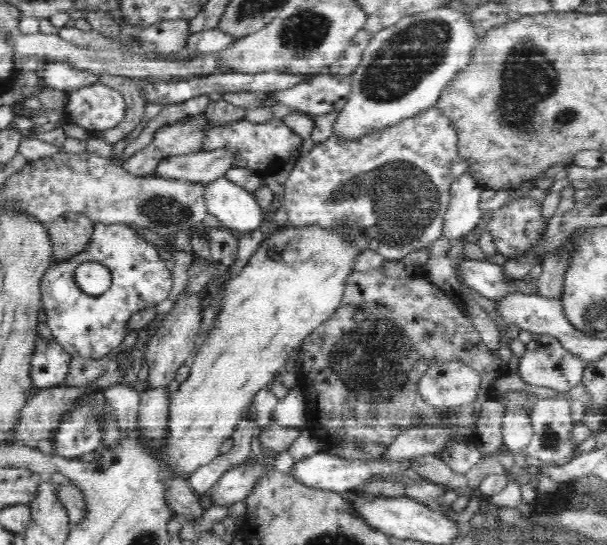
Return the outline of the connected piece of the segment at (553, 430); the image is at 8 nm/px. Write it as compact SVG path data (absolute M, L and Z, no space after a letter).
M557 398L543 399L535 407L535 413L531 415L535 435L531 439L528 455L539 459L542 464L549 463L549 465L554 465L555 467L569 465L577 457L577 443L573 439L573 429L575 429L576 422L571 415L573 415L573 411L571 411L569 401Z

